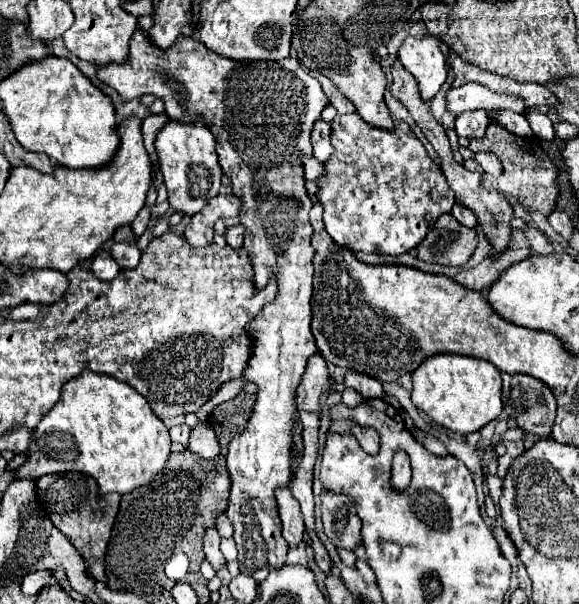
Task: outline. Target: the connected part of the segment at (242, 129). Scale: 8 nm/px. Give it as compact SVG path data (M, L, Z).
M136 28L130 38L130 52L124 64L114 62L106 66L96 64L96 74L102 82L112 86L122 100L140 98L144 94L154 94L166 102L166 114L176 122L194 122L202 120L212 130L218 140L218 158L222 172L230 178L234 194L242 200L240 224L244 226L244 250L252 262L254 270L254 286L260 290L268 284L270 276L278 282L276 298L262 310L262 314L254 320L248 336L252 340L248 366L242 374L246 382L254 382L258 386L252 414L248 418L246 428L232 438L226 454L228 474L232 480L230 500L226 516L234 526L234 542L238 548L240 572L252 576L258 584L268 576L272 568L280 568L286 562L288 544L282 538L282 524L276 506L276 488L288 488L294 470L292 464L302 456L302 426L298 422L296 412L296 388L300 384L300 376L304 372L306 360L318 352L312 330L310 330L310 300L312 300L312 256L314 248L310 246L312 224L308 220L308 212L312 202L304 188L304 172L300 156L310 156L310 130L314 122L320 118L320 112L328 104L326 94L318 80L304 72L296 58L286 58L278 62L262 60L262 62L236 62L216 52L210 52L206 44L196 40L194 36L178 36L178 40L170 46L170 50L158 48L150 36Z

